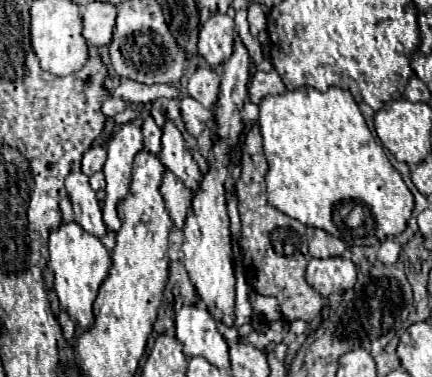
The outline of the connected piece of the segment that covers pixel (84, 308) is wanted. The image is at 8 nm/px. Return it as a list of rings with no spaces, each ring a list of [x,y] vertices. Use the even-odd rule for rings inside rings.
[[[75,222],[61,224],[55,232],[49,234],[49,266],[55,272],[55,292],[59,296],[59,304],[83,330],[89,330],[95,324],[93,302],[111,270],[111,264],[111,256],[103,248],[101,240],[81,230],[81,226]]]

